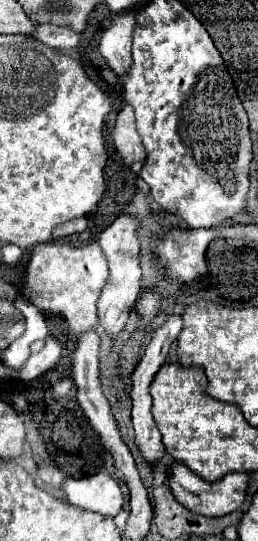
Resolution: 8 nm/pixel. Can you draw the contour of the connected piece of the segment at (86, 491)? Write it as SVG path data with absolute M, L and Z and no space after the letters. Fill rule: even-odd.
M96 473L92 477L66 477L60 491L66 503L76 505L84 511L100 515L116 515L122 509L120 485L108 473Z

